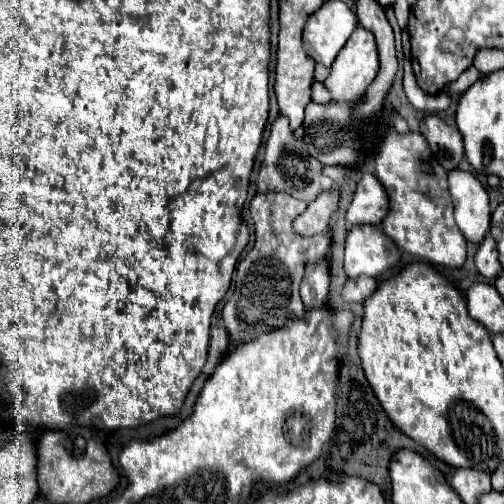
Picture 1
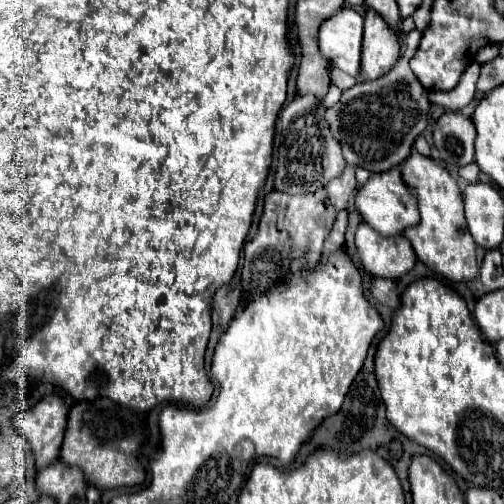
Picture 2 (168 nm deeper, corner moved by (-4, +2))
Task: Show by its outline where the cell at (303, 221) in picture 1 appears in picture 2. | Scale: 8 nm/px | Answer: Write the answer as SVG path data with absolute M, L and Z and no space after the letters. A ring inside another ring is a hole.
M346 166L342 176L328 182L326 192L328 192L328 198L330 198L330 206L334 208L336 214L346 210L346 204L348 204L350 194L354 190L356 190L356 178L354 178L354 168L352 166Z

